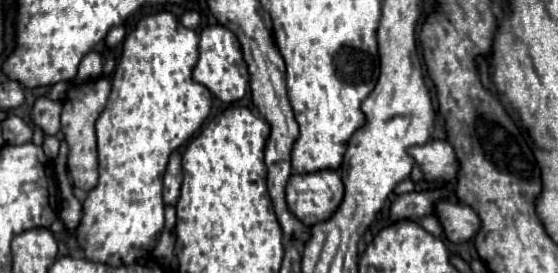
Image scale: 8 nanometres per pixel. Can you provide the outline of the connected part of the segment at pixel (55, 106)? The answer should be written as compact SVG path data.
M47 96L39 98L33 106L33 124L37 128L41 128L45 134L57 134L61 130L59 124L59 116L61 116L61 102L59 100L51 100Z

